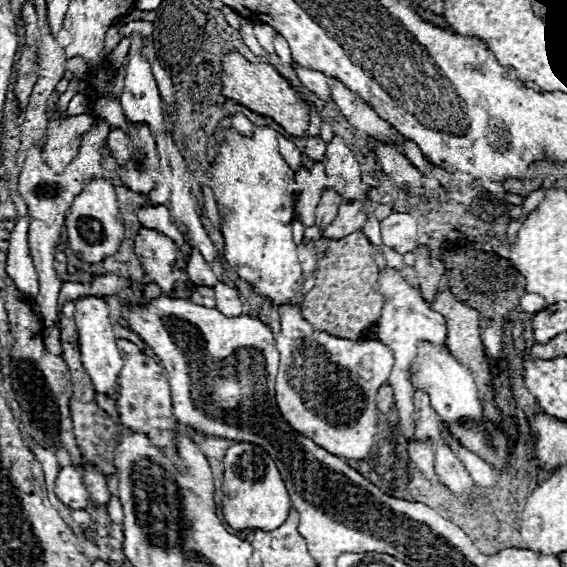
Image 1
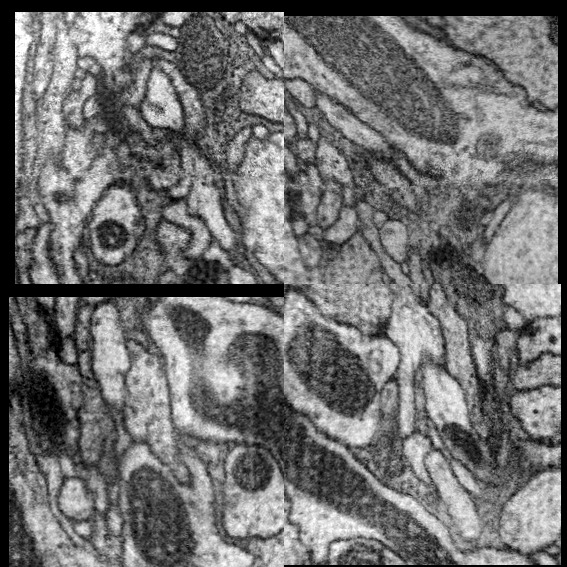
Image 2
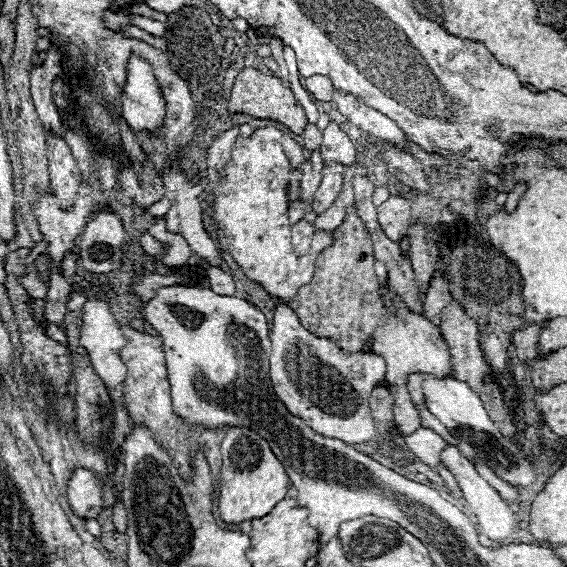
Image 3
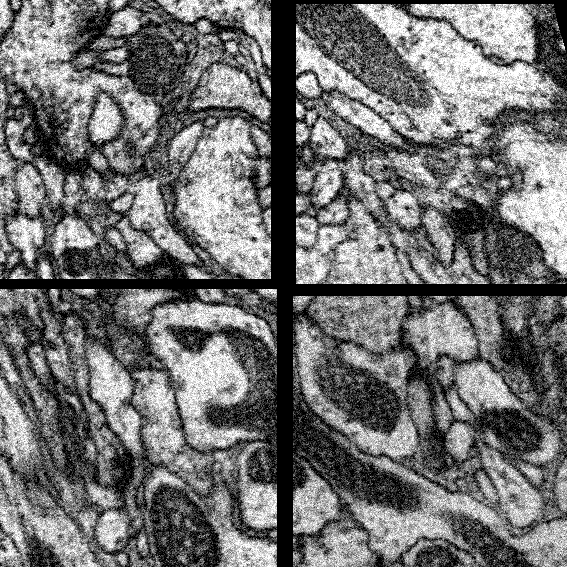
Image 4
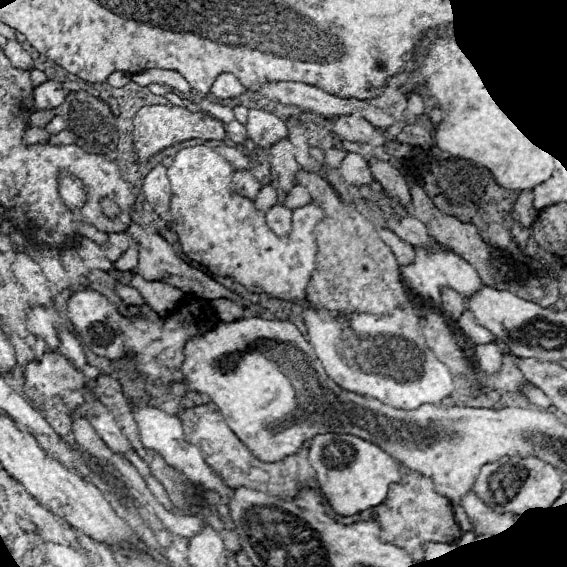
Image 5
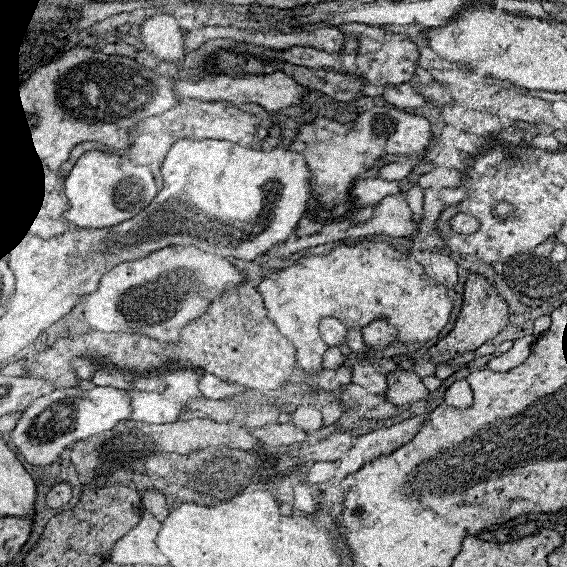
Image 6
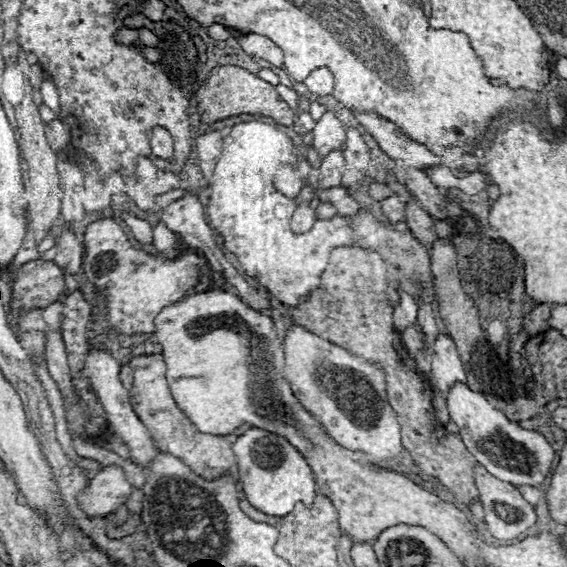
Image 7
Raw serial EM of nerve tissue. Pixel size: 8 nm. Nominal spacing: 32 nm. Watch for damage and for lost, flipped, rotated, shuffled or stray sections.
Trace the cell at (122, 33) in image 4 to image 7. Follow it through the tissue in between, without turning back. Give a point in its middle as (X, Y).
(154, 9)

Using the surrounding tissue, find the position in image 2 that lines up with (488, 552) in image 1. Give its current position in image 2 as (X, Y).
(466, 550)

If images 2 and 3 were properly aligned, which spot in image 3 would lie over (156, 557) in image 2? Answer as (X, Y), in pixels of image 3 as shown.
(157, 553)

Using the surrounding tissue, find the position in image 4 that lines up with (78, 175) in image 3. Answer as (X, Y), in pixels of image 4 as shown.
(42, 184)

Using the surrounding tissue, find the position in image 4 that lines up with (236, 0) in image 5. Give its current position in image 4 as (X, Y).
(340, 9)

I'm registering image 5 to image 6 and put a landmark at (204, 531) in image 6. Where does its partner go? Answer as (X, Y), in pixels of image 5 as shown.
(508, 152)

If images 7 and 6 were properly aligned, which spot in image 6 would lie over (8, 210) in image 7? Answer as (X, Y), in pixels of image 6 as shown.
(475, 55)

